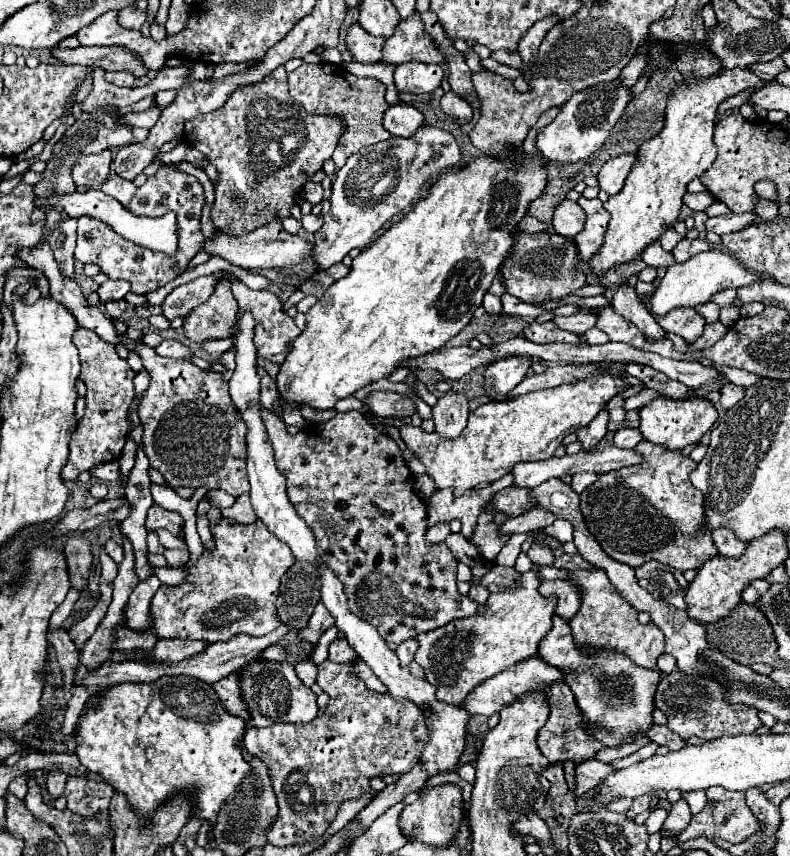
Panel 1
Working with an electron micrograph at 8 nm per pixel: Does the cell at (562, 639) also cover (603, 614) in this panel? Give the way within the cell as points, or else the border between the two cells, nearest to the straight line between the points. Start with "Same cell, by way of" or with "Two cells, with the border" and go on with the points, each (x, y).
Two cells, with the border (569, 621), (571, 632), (575, 637), (576, 643), (578, 643), (578, 647), (585, 645), (586, 647), (613, 649), (627, 655), (641, 668), (656, 669)

